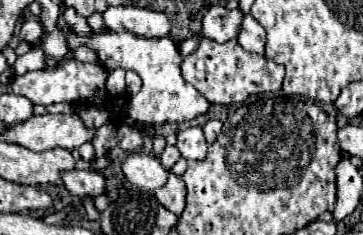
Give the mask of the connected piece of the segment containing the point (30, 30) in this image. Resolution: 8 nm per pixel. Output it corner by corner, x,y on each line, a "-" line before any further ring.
29,17
23,27
21,27
21,41
27,41
29,45
33,47
39,47
41,43
41,35
43,35
43,29
41,29
41,23
35,19
35,17

